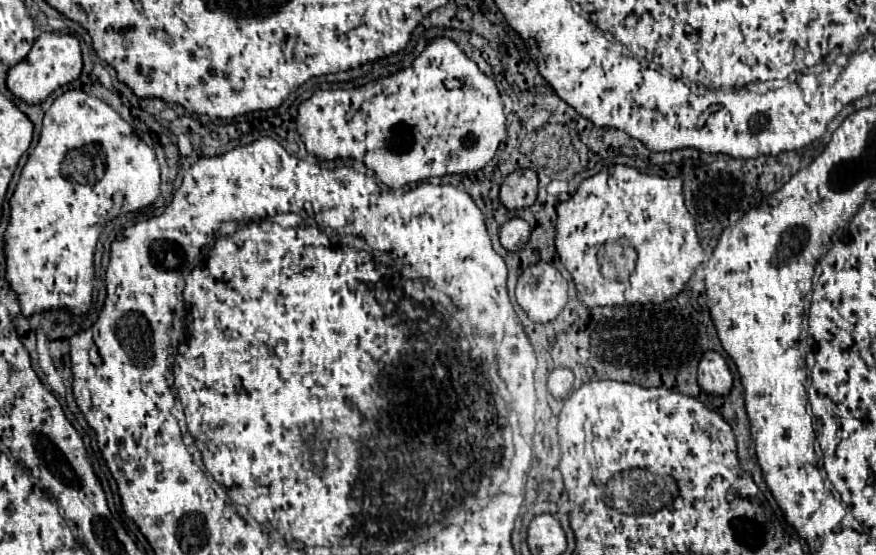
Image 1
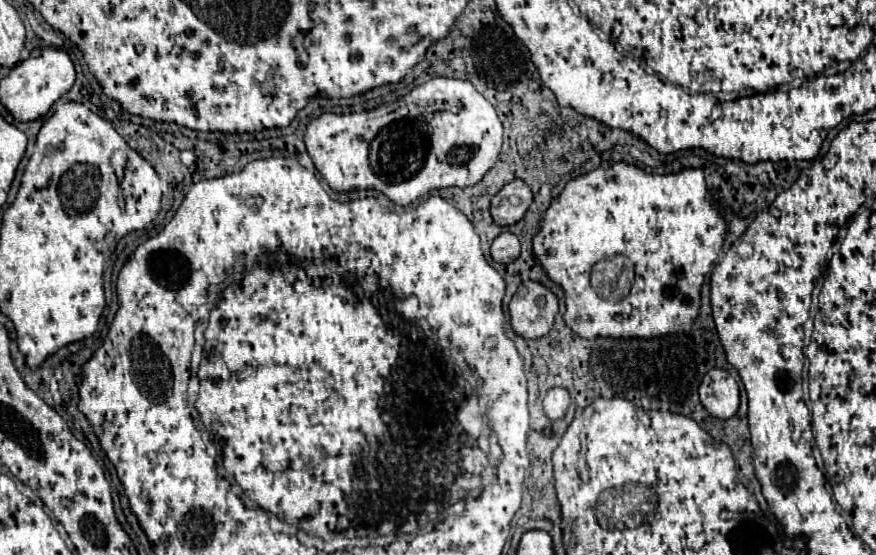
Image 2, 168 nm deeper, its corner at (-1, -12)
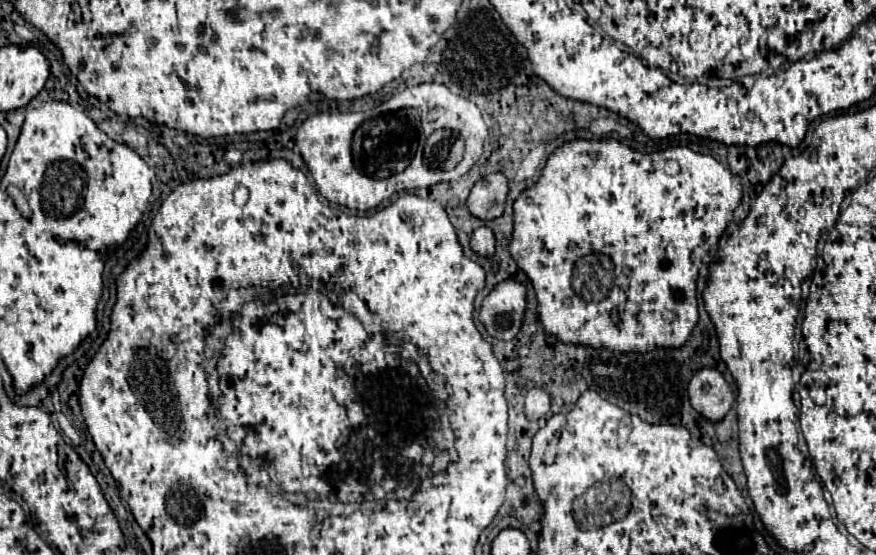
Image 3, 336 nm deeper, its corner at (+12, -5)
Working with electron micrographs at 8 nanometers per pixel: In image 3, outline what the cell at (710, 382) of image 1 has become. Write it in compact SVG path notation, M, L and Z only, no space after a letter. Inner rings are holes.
M714 367L700 369L688 385L692 407L710 421L720 421L734 403L734 393L722 373Z

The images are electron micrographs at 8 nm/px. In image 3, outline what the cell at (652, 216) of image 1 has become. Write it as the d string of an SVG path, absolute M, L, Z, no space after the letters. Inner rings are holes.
M572 141L564 147L556 149L548 161L546 167L530 189L526 189L514 203L514 233L510 243L510 253L518 267L530 277L536 295L538 295L538 311L540 311L540 323L546 333L556 335L560 341L566 343L580 343L590 347L608 347L612 351L642 351L642 349L654 349L654 347L680 347L690 337L692 327L698 321L698 301L696 301L696 277L700 267L704 265L704 259L708 253L718 245L720 235L728 227L728 221L732 221L734 209L740 201L740 189L742 183L730 173L728 165L718 163L710 155L694 153L688 147L670 147L652 155L642 155L632 151L630 147L618 143L618 141ZM662 311L674 311L676 319L672 323L664 323Z

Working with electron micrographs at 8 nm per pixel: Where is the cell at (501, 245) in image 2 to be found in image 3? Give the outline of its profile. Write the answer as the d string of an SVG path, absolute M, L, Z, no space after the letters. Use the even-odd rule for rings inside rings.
M480 227L474 231L472 239L470 239L470 247L474 253L482 255L482 257L490 257L494 255L494 247L496 247L496 239L494 239L494 233L492 229L488 227Z

